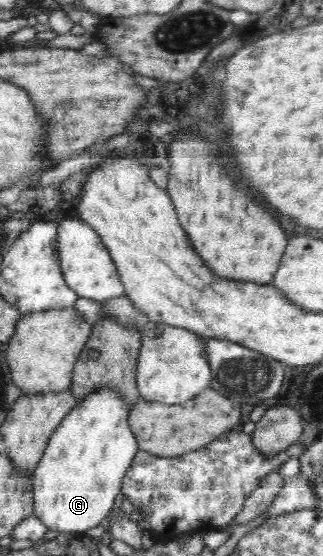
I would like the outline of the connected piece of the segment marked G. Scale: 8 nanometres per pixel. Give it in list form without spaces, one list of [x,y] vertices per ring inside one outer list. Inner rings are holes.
[[[108,385],[81,398],[64,417],[64,421],[60,421],[60,425],[53,430],[43,457],[31,477],[31,490],[34,493],[33,516],[47,529],[56,533],[84,533],[100,525],[102,519],[107,517],[116,497],[120,495],[122,479],[139,450],[128,423],[130,409],[127,401],[120,397],[119,390],[114,385]]]

